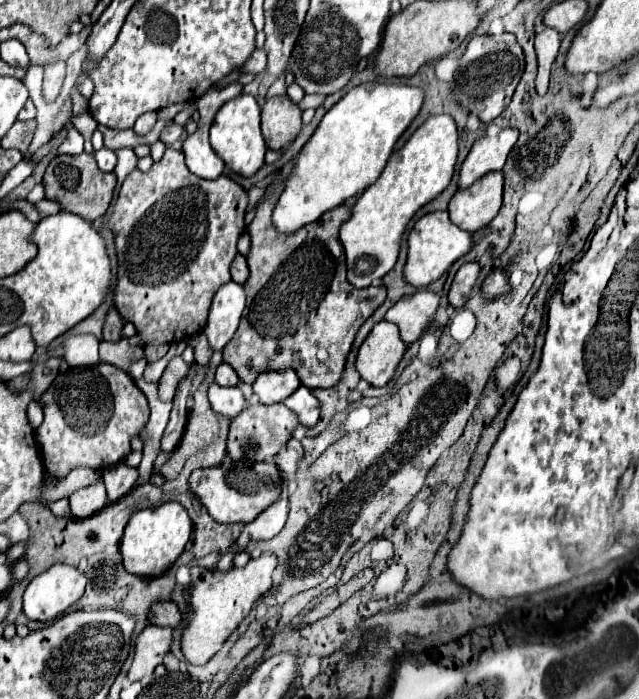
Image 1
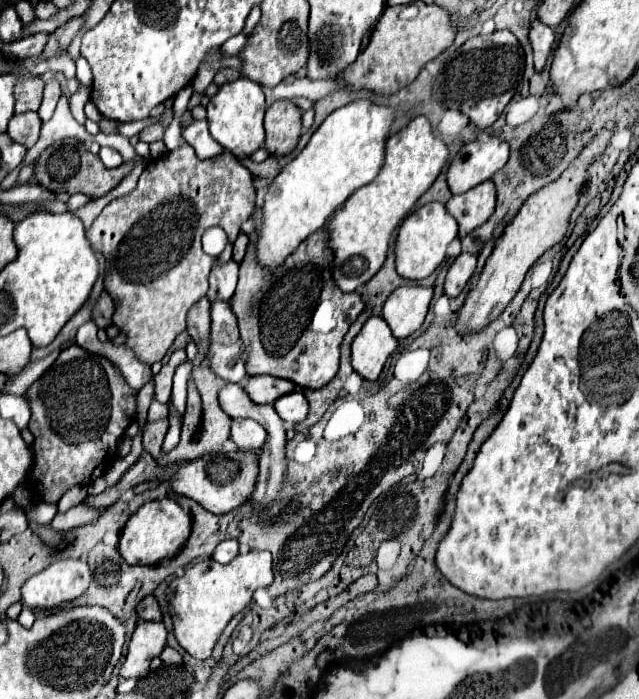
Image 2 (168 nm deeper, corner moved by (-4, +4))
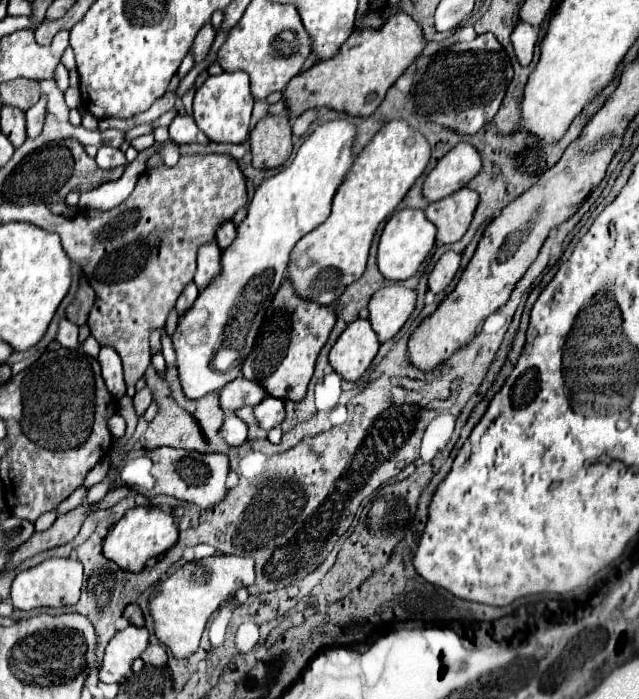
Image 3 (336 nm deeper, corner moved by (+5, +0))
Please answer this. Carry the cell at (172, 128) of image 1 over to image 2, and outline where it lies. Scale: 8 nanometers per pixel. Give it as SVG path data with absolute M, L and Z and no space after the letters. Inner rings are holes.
M152 123L152 125L148 125L148 127L144 127L142 131L140 131L140 141L146 141L146 143L152 143L154 139L162 139L164 137L164 129L158 125L158 123Z

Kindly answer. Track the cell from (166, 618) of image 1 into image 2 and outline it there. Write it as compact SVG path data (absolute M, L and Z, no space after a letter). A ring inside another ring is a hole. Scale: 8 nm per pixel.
M148 595L144 601L138 603L136 615L144 621L162 621L162 613L160 613L160 607L158 607L158 601L154 599L154 595Z

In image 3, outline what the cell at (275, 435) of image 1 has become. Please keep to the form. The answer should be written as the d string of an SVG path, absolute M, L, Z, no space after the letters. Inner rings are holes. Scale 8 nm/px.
M227 415L223 427L221 427L221 437L225 439L227 445L237 447L243 445L247 441L247 425L243 421L239 421L239 417L235 415Z

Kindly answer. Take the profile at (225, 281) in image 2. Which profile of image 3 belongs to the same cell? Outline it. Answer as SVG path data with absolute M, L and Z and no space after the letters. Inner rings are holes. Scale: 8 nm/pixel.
M217 243L203 245L197 255L197 273L195 273L197 289L203 291L219 277L219 273L221 273L221 251Z

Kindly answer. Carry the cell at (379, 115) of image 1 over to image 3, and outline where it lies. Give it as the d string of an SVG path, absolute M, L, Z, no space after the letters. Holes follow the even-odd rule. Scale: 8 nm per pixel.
M331 119L321 123L303 141L295 159L257 187L255 197L247 207L247 219L237 227L235 243L221 253L223 275L215 279L207 291L199 293L191 311L179 317L173 335L179 379L189 399L199 399L211 391L219 391L241 373L241 363L249 355L263 315L285 277L295 243L321 225L331 213L331 199L343 179L347 179L355 161L355 135L357 127L349 119ZM249 313L253 313L253 319L249 319ZM225 341L237 345L241 361L225 373L219 373L211 367L211 361Z

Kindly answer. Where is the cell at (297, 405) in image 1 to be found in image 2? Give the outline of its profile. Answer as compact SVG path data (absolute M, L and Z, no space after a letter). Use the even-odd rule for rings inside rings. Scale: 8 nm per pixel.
M292 391L274 401L274 409L286 423L300 423L308 415L308 401L302 391Z

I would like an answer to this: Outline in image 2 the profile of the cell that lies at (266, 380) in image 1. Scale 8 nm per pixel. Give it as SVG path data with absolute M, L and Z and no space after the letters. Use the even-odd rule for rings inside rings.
M254 375L254 377L248 377L244 381L244 391L248 393L248 397L254 403L268 403L268 405L272 405L278 397L292 393L294 387L296 387L294 383L290 383L286 379L270 377L270 375L266 375L266 377Z

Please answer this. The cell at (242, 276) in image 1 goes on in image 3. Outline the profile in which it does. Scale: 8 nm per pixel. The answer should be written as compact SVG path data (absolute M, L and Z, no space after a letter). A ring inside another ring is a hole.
M231 221L223 223L223 227L219 227L219 231L217 231L217 245L219 245L219 249L221 249L221 251L229 249L231 243L235 241L235 237L237 237L235 225L233 225Z

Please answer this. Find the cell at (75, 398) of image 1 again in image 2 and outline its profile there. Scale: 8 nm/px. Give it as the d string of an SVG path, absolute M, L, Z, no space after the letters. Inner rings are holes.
M78 345L62 349L54 365L36 379L24 393L28 399L32 417L28 429L34 435L32 453L34 465L28 475L28 485L34 489L34 483L42 489L46 503L58 503L58 499L76 485L86 485L92 479L106 473L110 463L116 459L116 449L120 437L124 437L126 427L136 419L136 391L124 381L116 365L96 353L88 353Z

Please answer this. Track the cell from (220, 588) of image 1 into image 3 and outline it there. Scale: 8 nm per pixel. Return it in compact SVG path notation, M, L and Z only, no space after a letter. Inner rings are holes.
M213 555L201 561L185 563L165 581L155 585L149 609L155 621L157 639L171 649L177 659L193 655L199 647L201 635L205 631L207 619L215 613L227 599L231 599L241 587L255 583L255 561L251 557L237 555Z

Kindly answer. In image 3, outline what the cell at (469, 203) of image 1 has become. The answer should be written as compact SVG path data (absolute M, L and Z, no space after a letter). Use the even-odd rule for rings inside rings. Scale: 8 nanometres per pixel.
M463 187L453 195L431 203L425 215L437 227L437 241L439 243L459 241L469 229L477 205L479 205L479 195L469 187Z

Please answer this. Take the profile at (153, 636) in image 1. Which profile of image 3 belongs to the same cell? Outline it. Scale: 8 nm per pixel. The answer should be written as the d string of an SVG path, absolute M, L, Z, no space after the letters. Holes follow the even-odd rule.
M129 625L111 639L105 649L103 665L99 669L99 679L103 683L119 683L131 673L131 665L149 645L149 633L145 627Z

